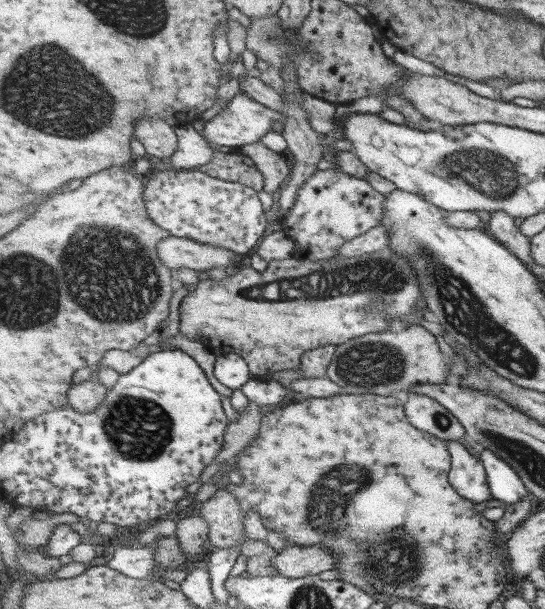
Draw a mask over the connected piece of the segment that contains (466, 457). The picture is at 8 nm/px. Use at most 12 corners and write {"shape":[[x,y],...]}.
{"shape":[[450,441],[449,482],[475,504],[493,499],[486,467]]}

